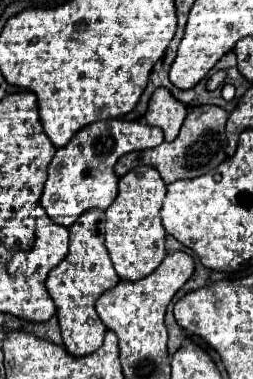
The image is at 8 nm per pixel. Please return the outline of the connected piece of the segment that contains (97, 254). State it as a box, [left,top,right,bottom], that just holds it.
[46,209,120,357]

